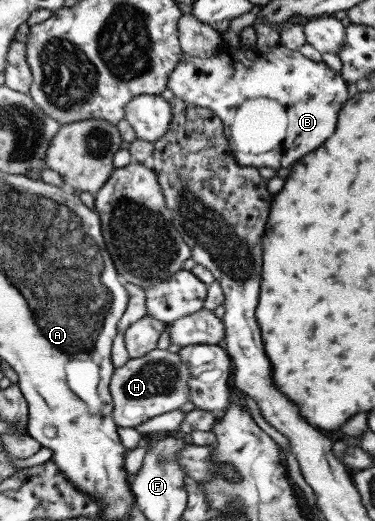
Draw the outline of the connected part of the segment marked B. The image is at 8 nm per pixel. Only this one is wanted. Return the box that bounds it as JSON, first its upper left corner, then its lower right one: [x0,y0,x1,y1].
[165,44,348,168]

